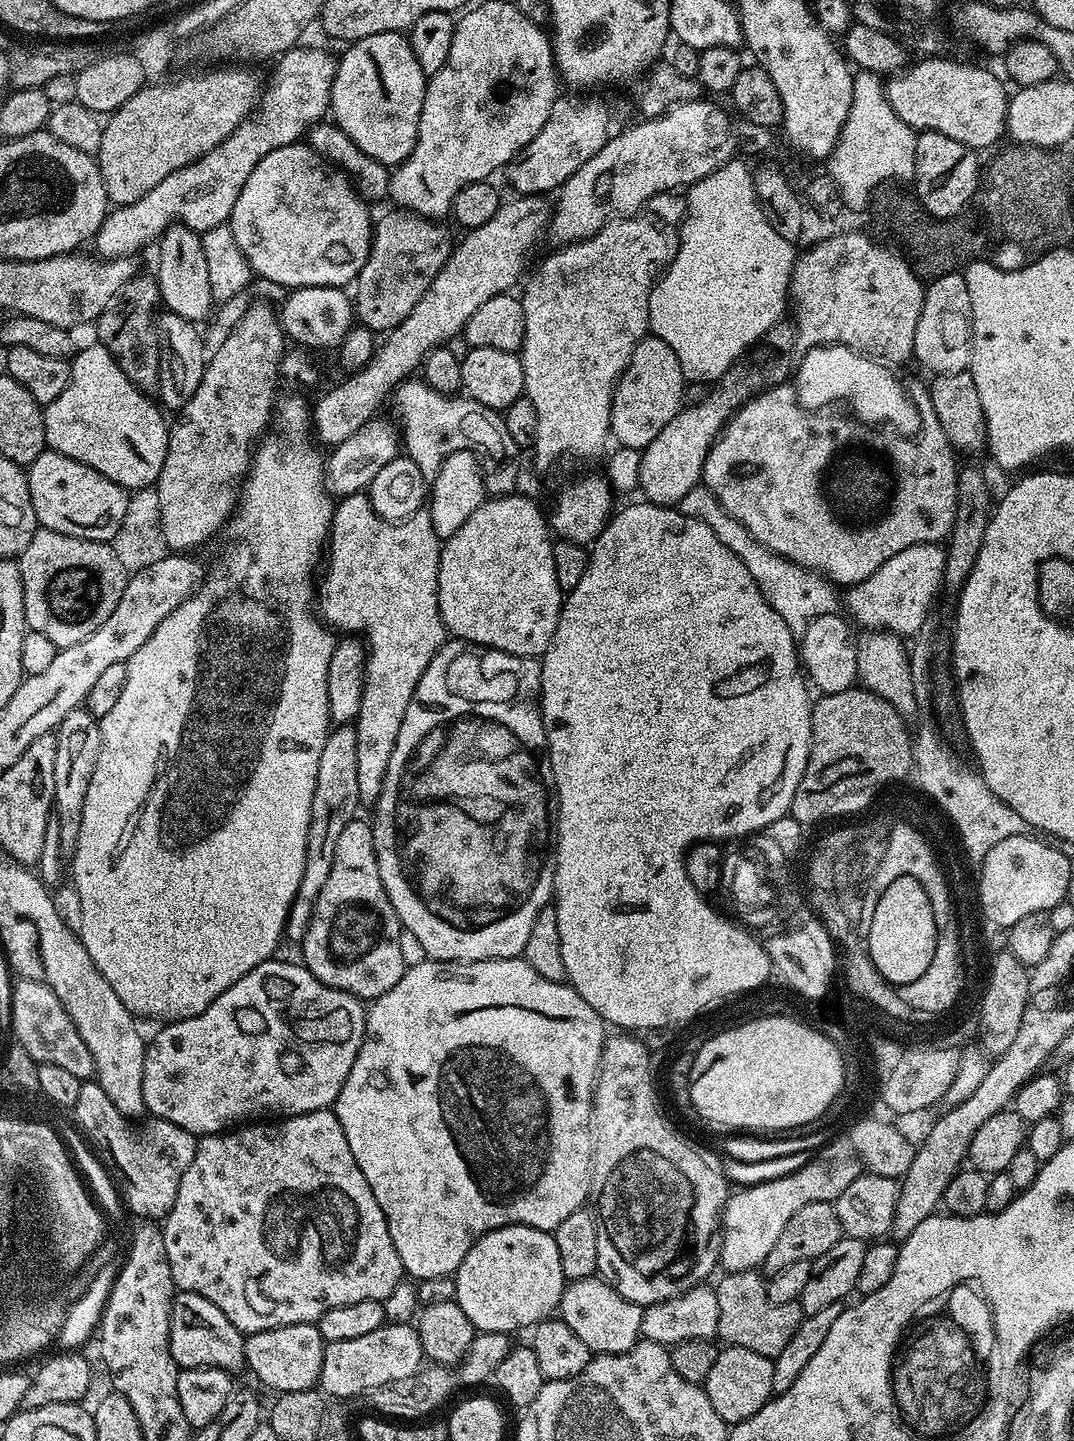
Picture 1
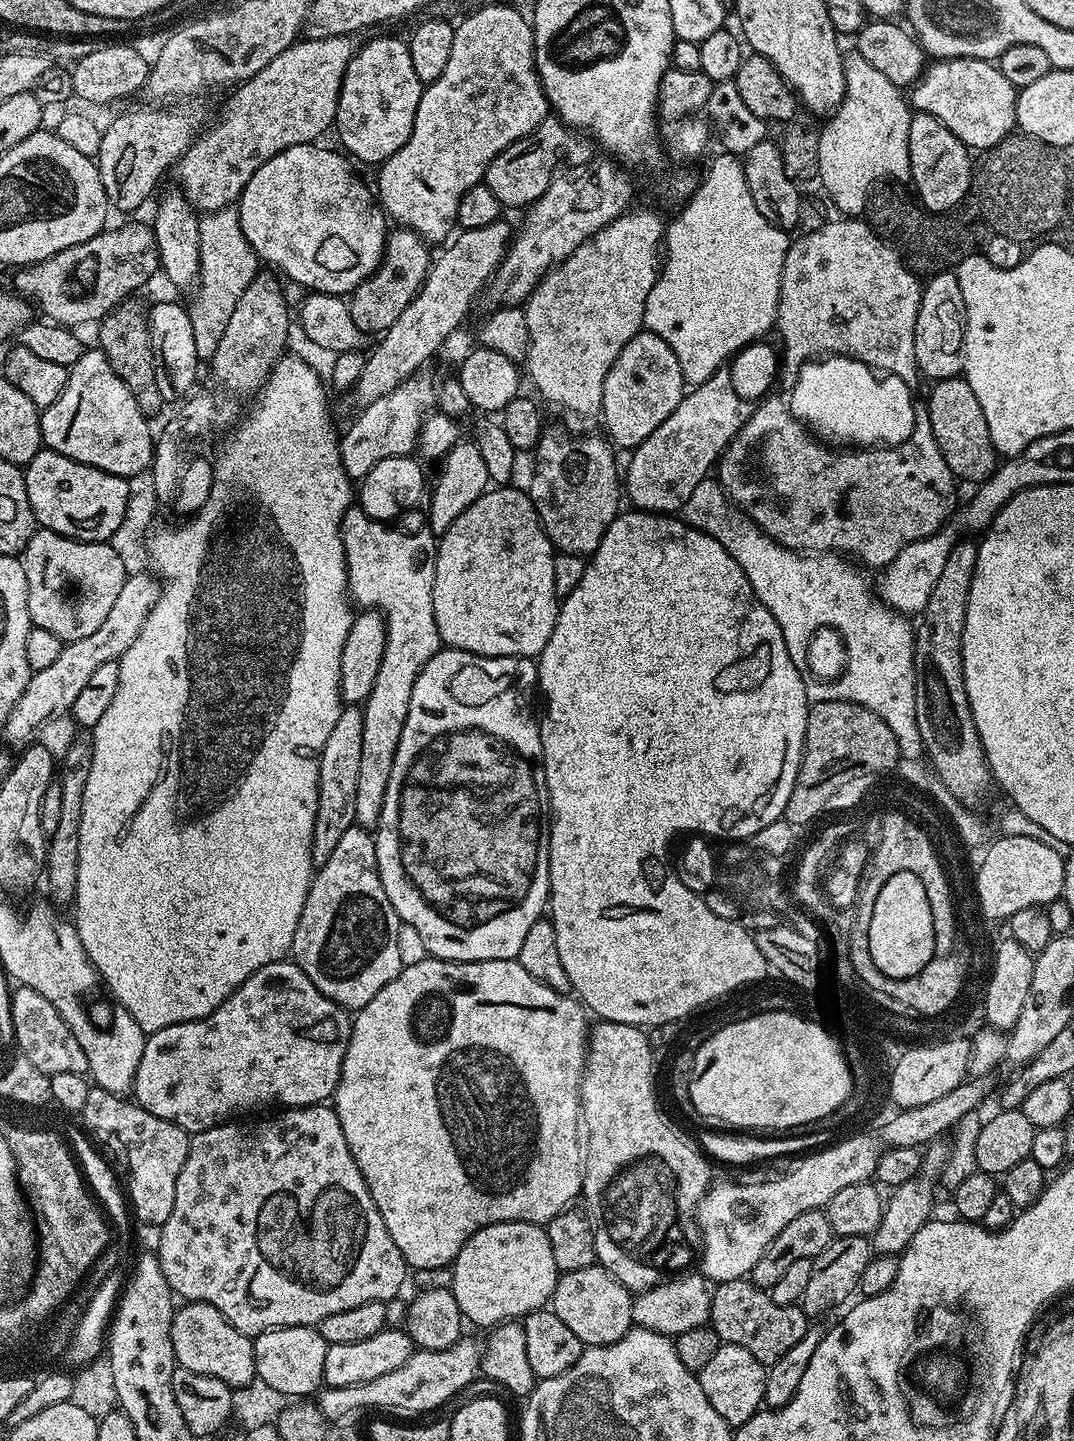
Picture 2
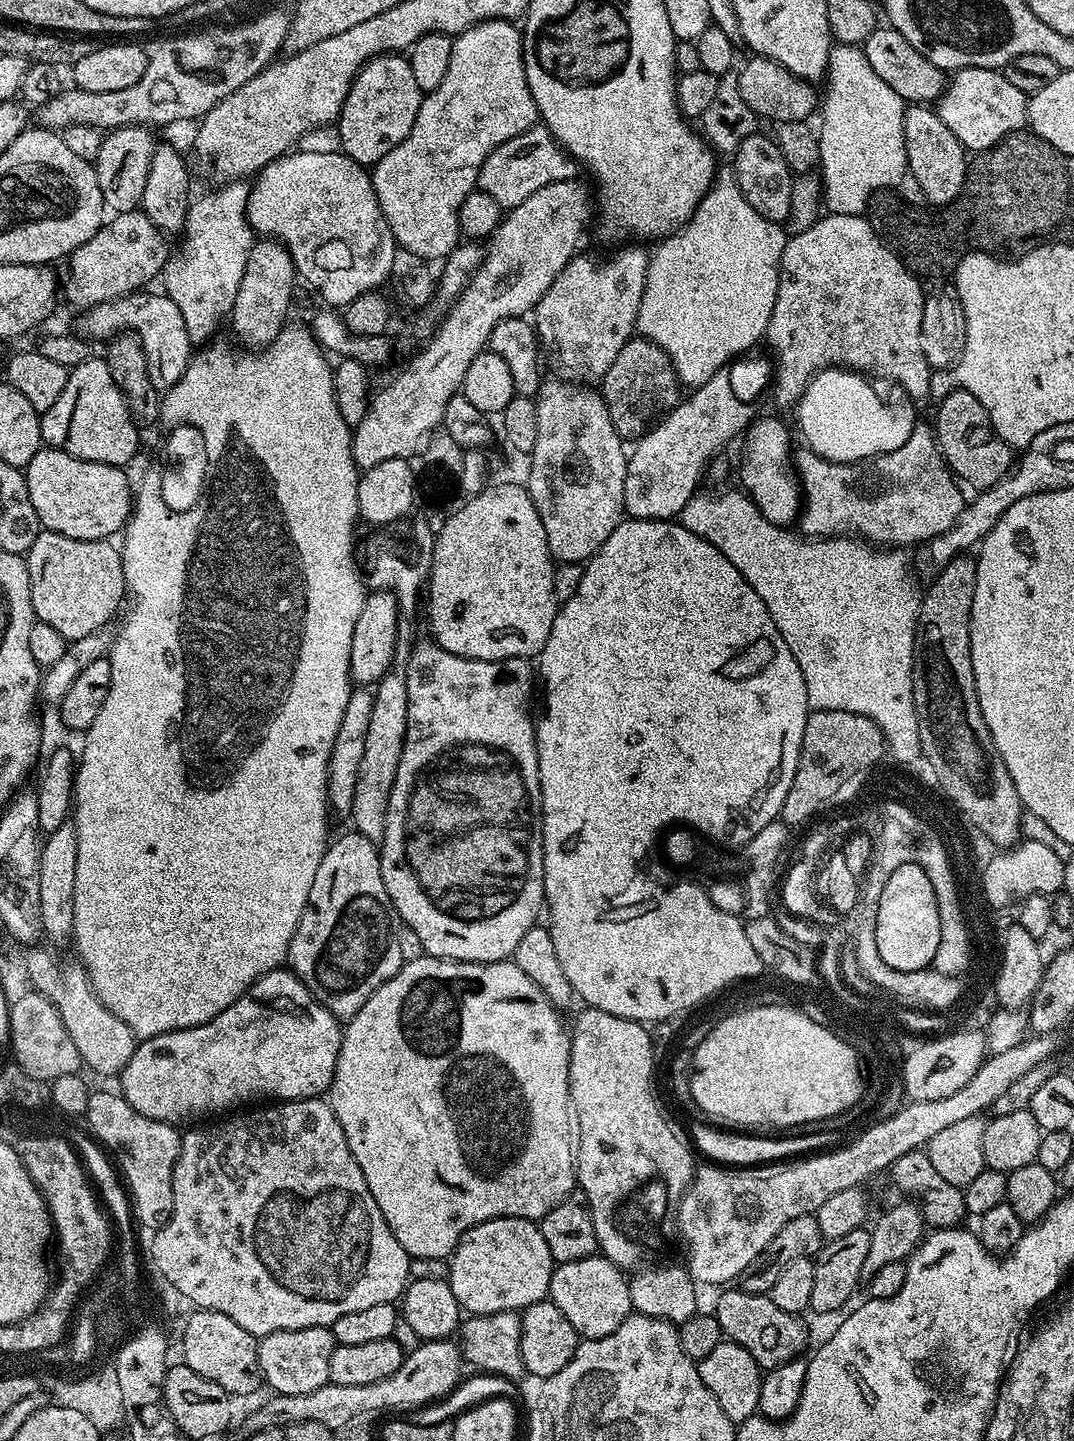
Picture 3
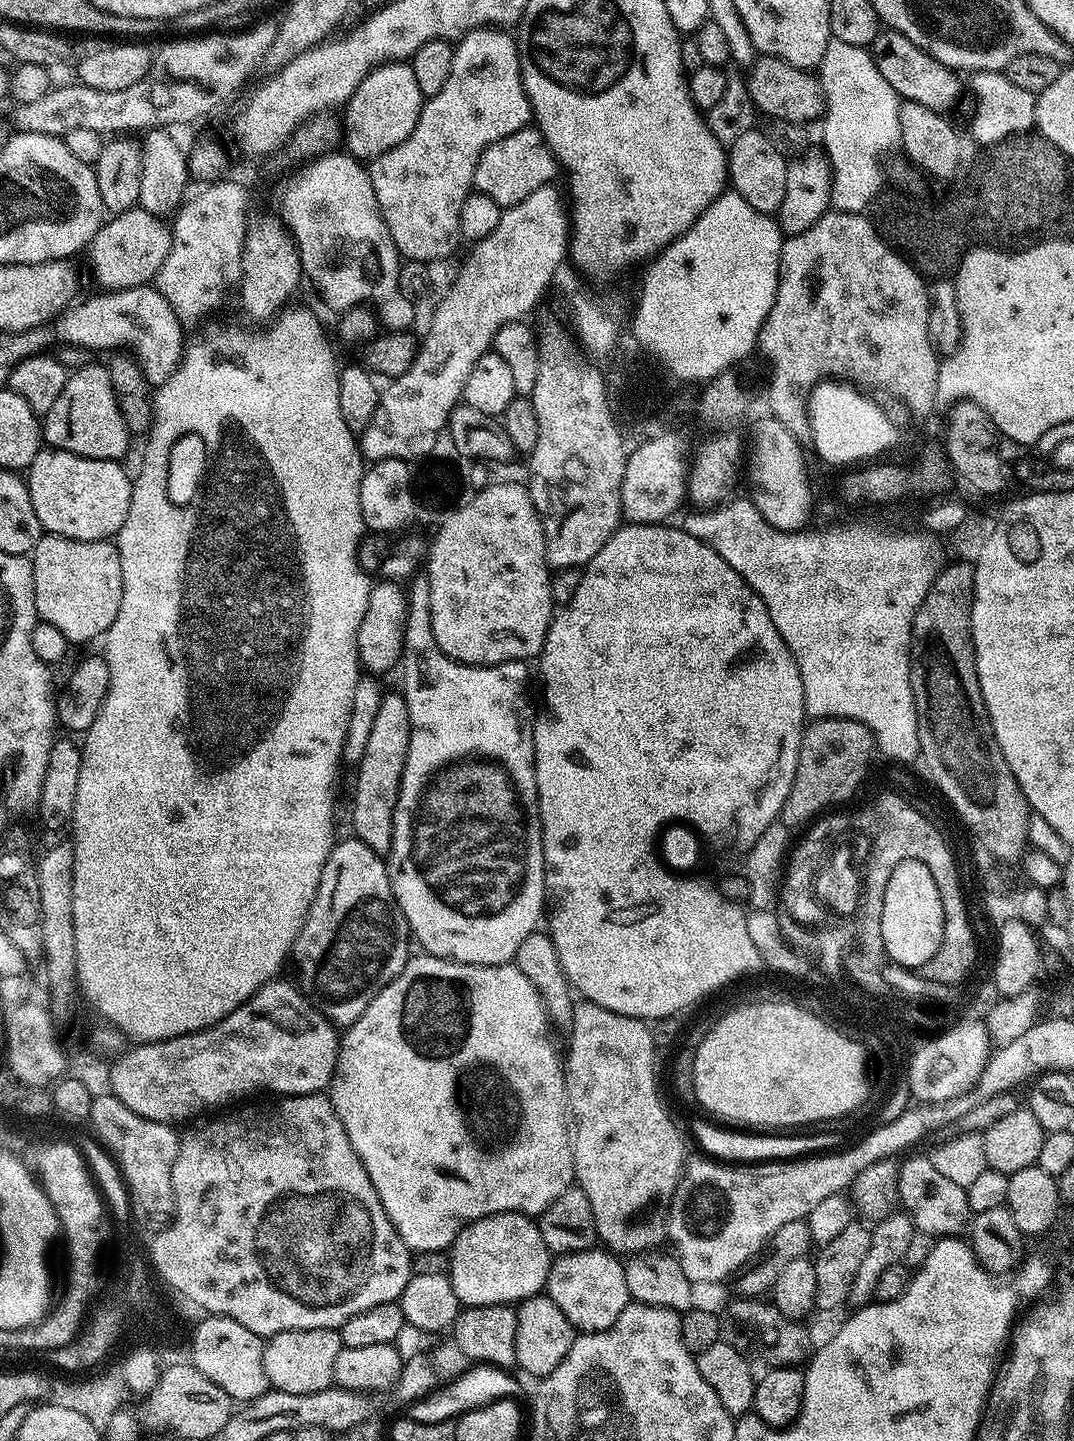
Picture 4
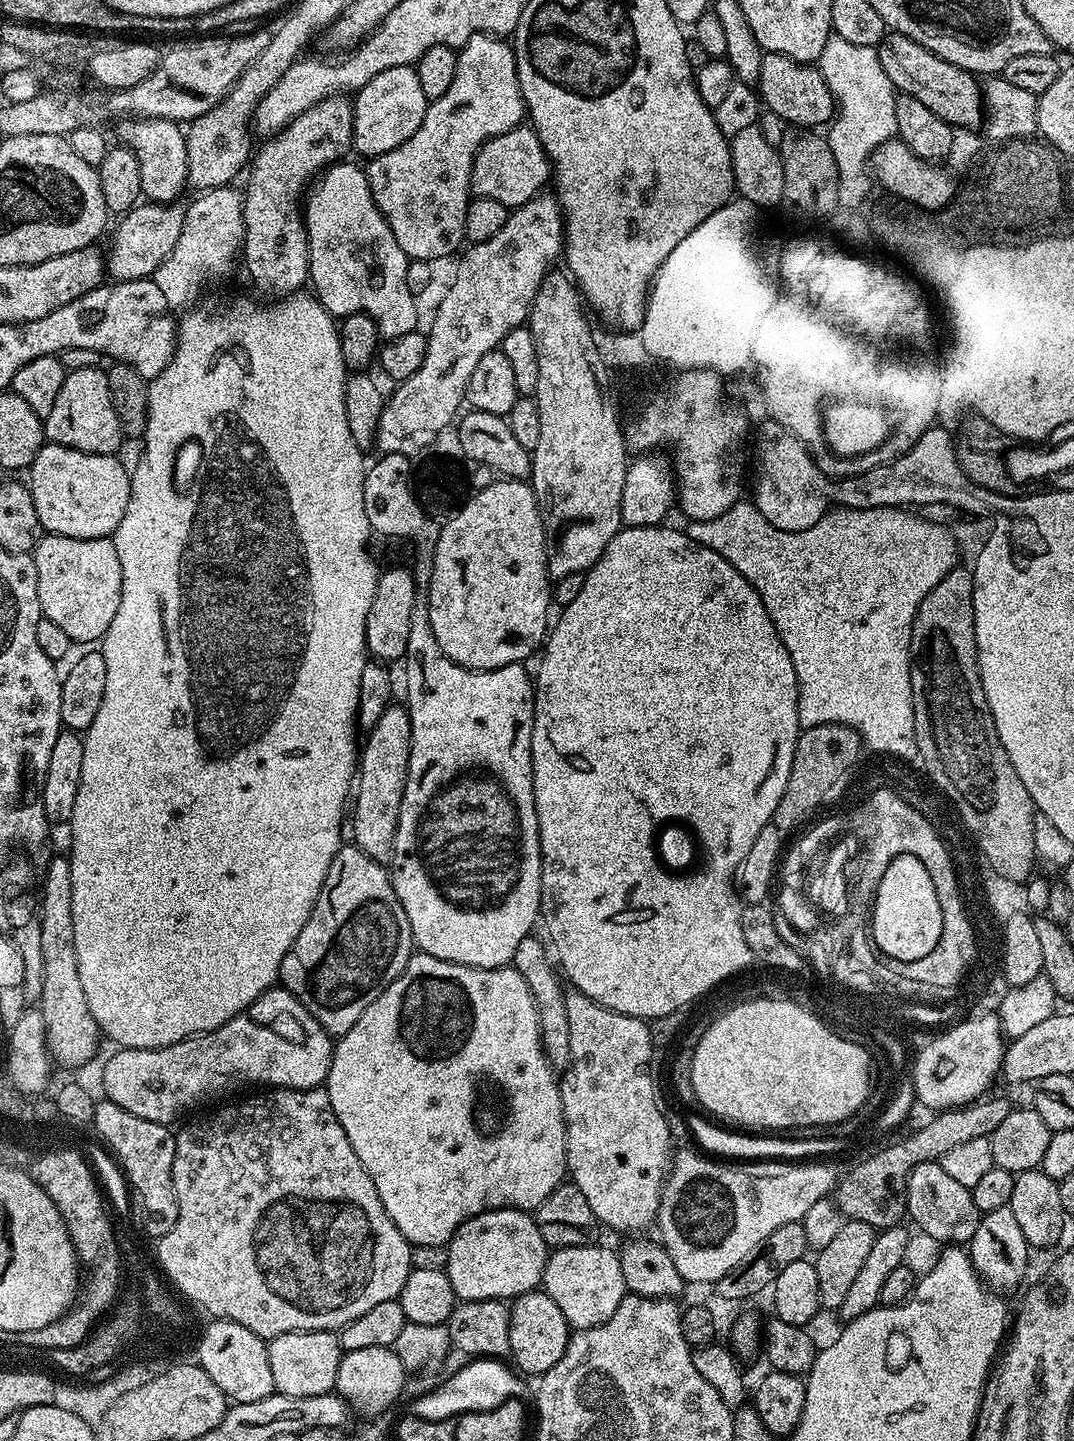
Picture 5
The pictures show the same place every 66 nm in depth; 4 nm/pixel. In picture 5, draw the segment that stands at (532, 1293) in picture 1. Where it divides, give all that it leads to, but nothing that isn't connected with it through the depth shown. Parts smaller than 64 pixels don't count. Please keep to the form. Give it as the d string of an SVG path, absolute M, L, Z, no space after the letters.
M499 1208L472 1216L452 1235L446 1245L446 1269L452 1288L461 1301L511 1301L523 1292L541 1287L549 1246L538 1234L535 1219L519 1208Z

